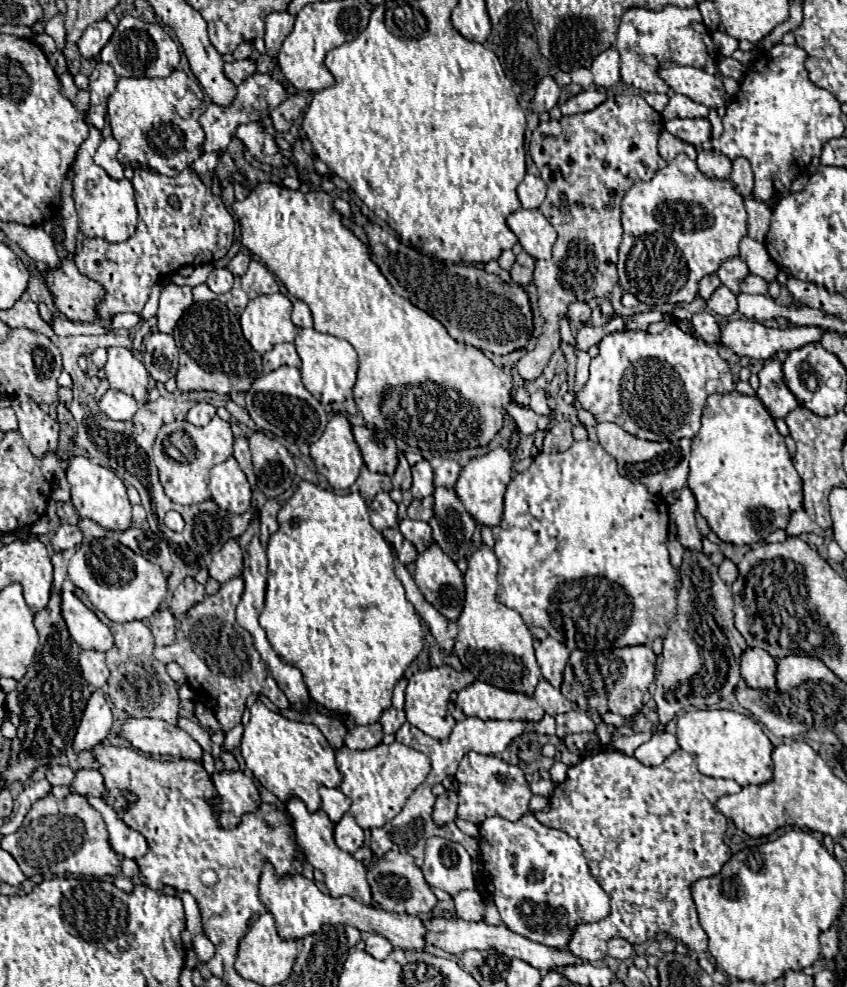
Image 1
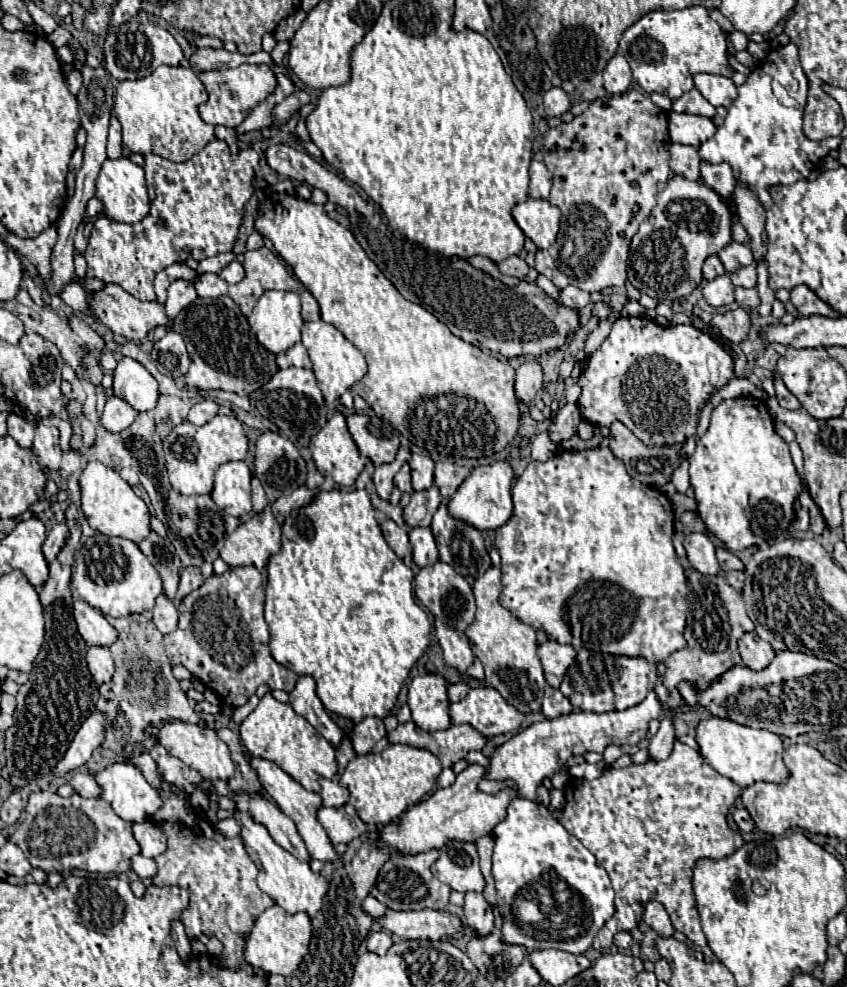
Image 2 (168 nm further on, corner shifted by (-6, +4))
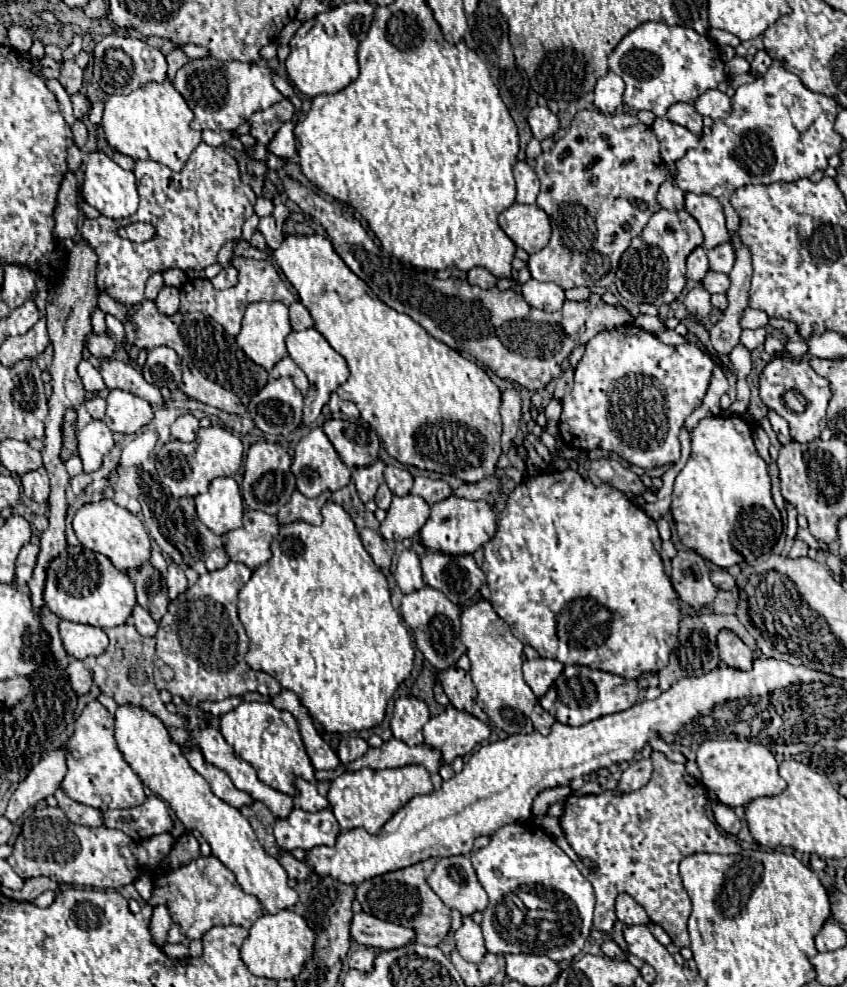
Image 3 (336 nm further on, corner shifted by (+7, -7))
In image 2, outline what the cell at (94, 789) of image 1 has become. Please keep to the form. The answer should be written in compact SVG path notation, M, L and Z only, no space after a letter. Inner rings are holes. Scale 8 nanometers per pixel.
M118 763L112 767L106 767L102 771L98 771L94 775L94 779L98 781L98 785L102 787L102 799L108 801L112 805L112 809L116 811L118 817L122 817L124 821L130 823L142 823L152 819L152 815L162 807L162 795L158 793L158 789L154 789L140 773L140 769L136 769L130 763Z

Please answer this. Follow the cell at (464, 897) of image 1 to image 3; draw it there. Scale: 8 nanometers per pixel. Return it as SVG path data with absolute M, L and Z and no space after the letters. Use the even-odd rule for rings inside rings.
M463 916L461 928L455 930L455 946L457 946L459 954L467 962L477 964L485 956L485 944L483 944L483 936L481 936L481 926L475 924L471 916Z

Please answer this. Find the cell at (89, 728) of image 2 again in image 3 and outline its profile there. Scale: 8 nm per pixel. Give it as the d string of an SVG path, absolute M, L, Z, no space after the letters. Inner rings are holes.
M57 748L47 756L43 756L43 760L31 768L29 776L13 792L5 816L11 822L15 822L27 808L33 808L37 802L55 794L67 772L65 762L67 762L65 748Z

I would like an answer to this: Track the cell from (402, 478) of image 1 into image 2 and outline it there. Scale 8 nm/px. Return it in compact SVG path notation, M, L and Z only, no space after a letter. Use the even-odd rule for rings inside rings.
M408 463L402 465L402 469L396 473L394 485L396 485L402 493L412 493L412 485L410 485L410 467L408 467Z

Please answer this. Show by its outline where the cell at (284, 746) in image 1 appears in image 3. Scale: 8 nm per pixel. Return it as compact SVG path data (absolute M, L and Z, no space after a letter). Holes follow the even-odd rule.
M241 702L235 710L227 712L219 720L223 738L233 746L239 758L249 762L255 770L261 782L267 786L295 796L295 780L305 778L307 782L315 782L315 768L305 752L303 740L299 736L297 720L283 710L277 710L273 704L261 704L261 702Z

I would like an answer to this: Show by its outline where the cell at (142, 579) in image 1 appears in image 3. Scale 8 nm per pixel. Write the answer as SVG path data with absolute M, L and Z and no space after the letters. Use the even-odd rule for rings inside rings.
M79 544L69 546L61 556L57 556L57 560L49 564L45 602L49 610L63 620L111 628L127 622L137 604L137 598L135 584L127 572L115 568L107 556L101 556L93 550L85 550Z

